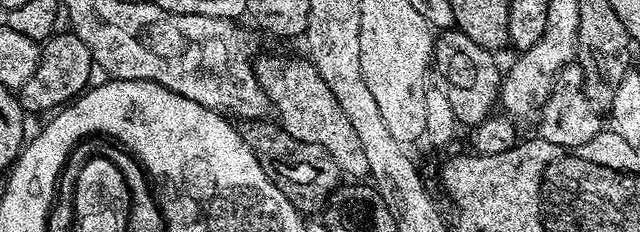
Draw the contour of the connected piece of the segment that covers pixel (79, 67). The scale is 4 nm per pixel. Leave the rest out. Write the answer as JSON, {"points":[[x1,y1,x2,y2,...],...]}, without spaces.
{"points":[[71,30,57,31,56,35,43,41,40,61,34,74,30,74,30,82,26,82,18,89,20,107,28,114,59,110,65,104,72,103,89,87,88,79,91,78,92,72,94,73,94,61,86,42,82,42,82,38,78,38]]}

